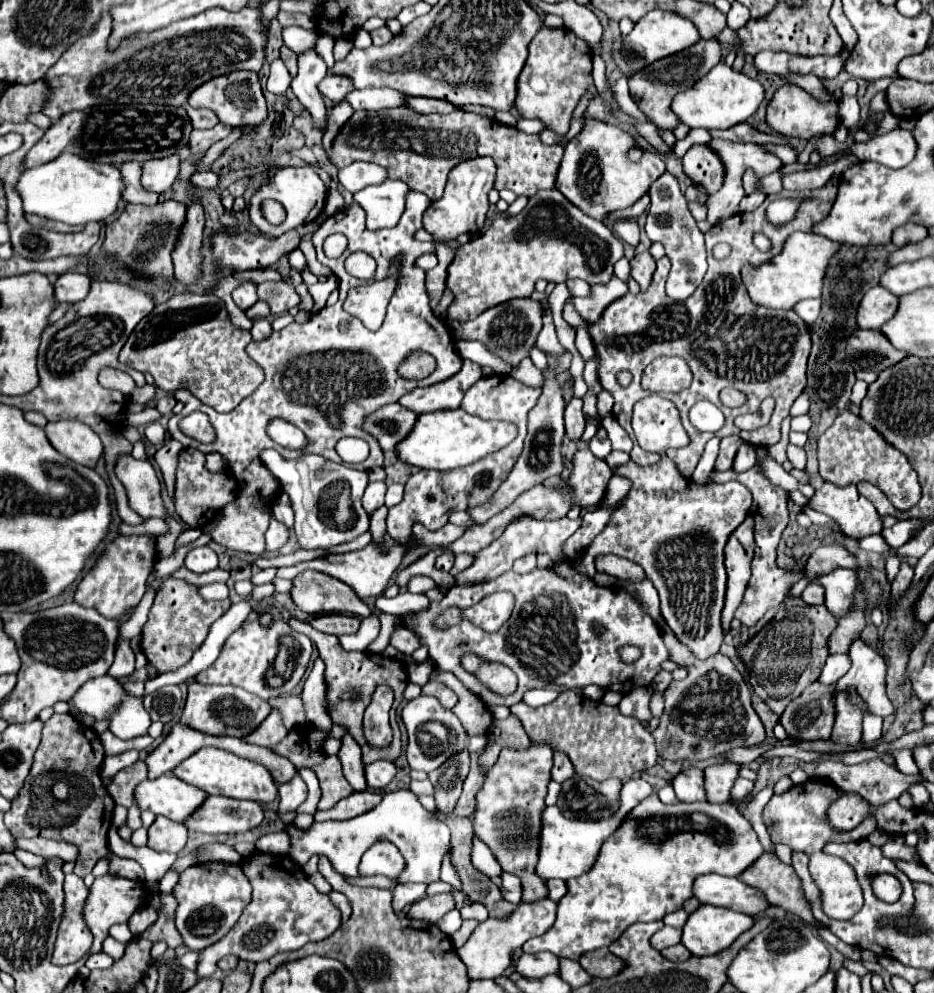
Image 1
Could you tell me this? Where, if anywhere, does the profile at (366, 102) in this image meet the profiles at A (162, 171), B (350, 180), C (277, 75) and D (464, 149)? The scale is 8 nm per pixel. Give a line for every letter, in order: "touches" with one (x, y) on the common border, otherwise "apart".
A: apart
B: apart
C: apart
D: touches (380, 109)

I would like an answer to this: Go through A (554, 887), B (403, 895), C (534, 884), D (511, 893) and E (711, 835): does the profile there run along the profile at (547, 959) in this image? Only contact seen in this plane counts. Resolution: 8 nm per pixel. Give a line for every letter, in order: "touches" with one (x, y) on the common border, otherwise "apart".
A: apart
B: apart
C: apart
D: apart
E: touches (542, 951)

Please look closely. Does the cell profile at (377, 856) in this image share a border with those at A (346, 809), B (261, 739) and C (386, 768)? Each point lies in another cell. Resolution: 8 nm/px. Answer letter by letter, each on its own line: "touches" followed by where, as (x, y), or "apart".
A: apart
B: apart
C: apart

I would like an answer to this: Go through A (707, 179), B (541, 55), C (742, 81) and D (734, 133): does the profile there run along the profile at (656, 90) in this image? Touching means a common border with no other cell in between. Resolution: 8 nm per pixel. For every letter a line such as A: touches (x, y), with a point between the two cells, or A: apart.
A: apart
B: apart
C: touches (685, 89)
D: apart

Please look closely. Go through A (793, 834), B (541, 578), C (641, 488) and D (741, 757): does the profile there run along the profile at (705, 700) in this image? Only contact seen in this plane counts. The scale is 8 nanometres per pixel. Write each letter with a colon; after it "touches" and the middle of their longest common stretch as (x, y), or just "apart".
A: apart
B: touches (664, 642)
C: touches (683, 643)
D: touches (743, 746)

